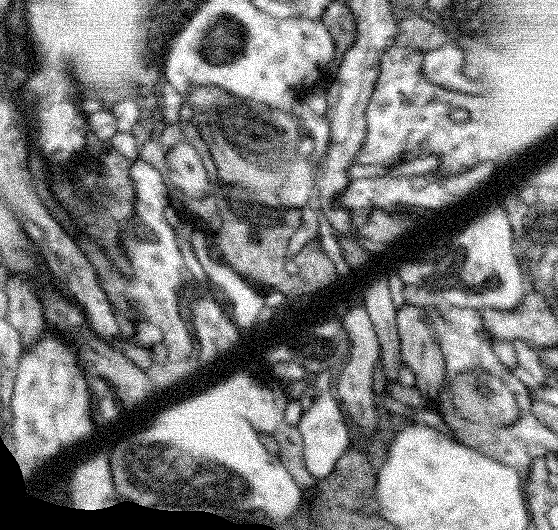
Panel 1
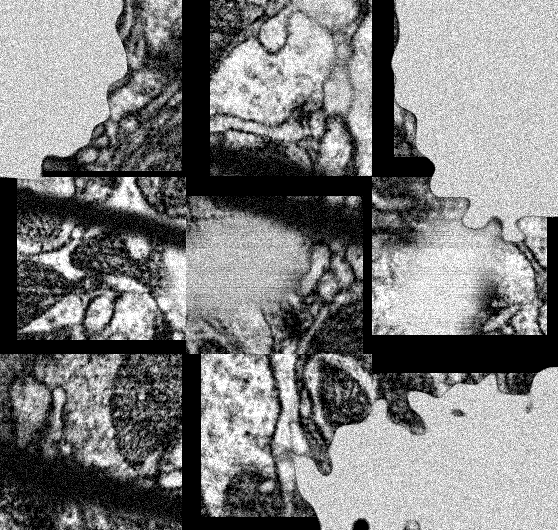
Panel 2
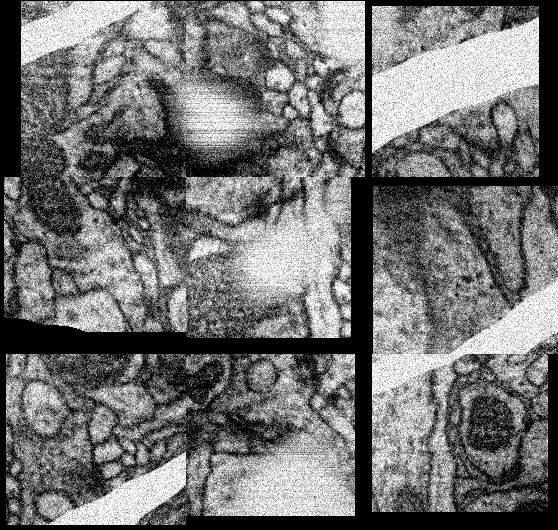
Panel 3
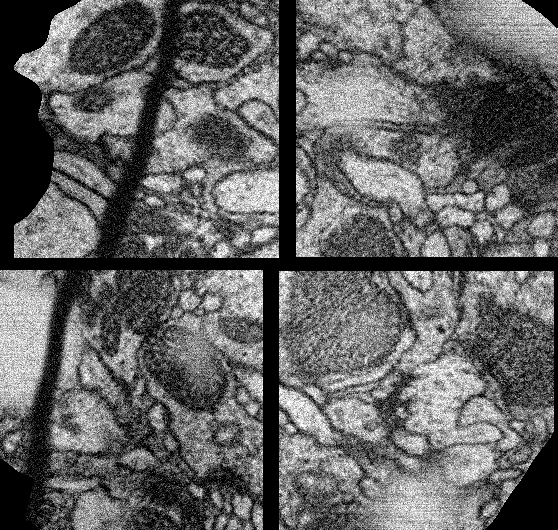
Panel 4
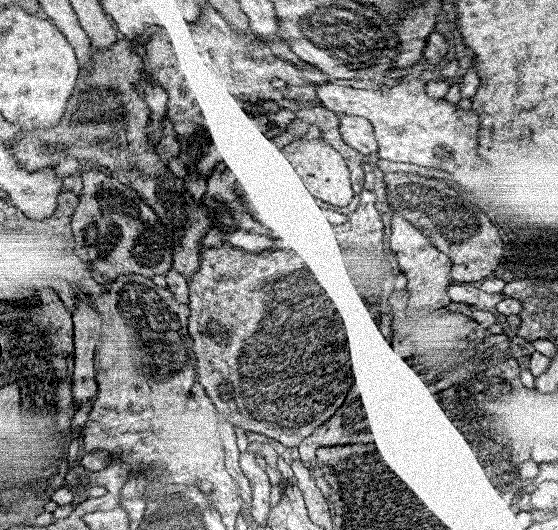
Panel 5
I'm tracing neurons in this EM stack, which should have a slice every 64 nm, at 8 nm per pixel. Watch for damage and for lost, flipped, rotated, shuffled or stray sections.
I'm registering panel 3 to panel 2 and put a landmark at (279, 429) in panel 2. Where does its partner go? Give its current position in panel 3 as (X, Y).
(431, 439)

